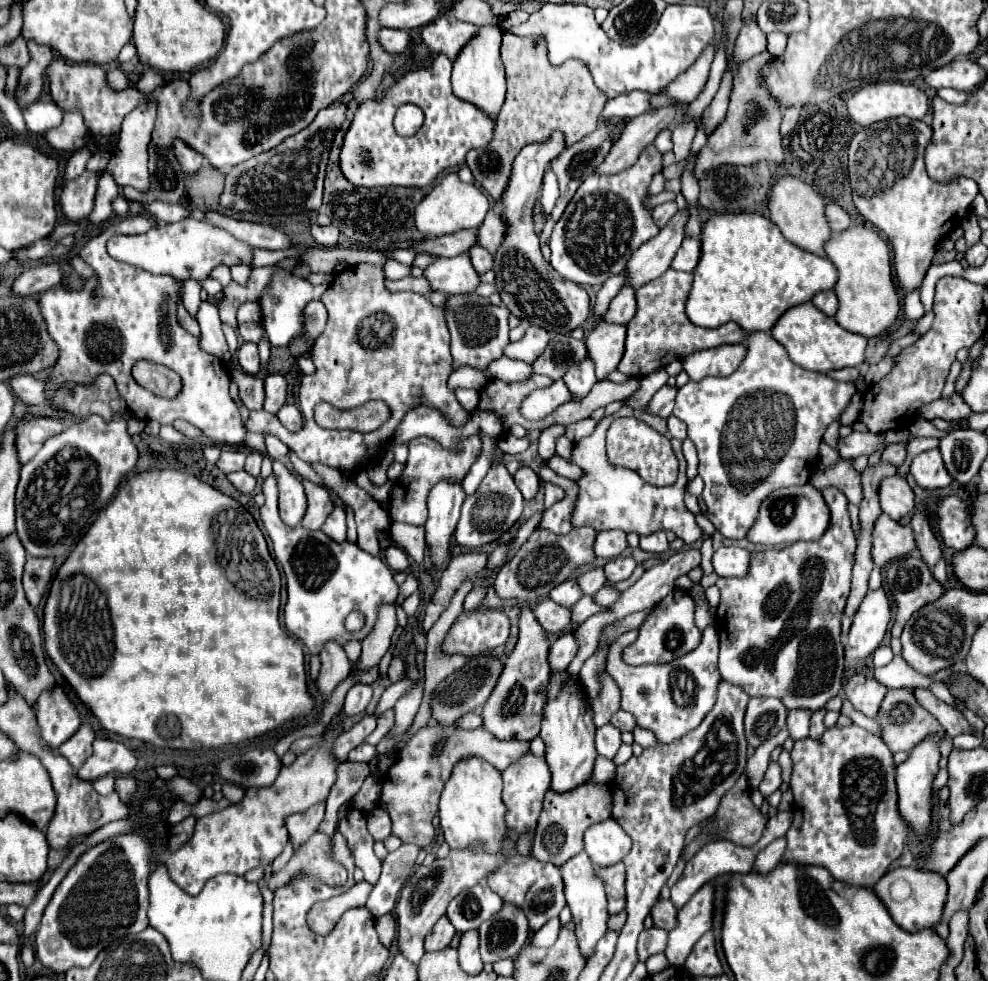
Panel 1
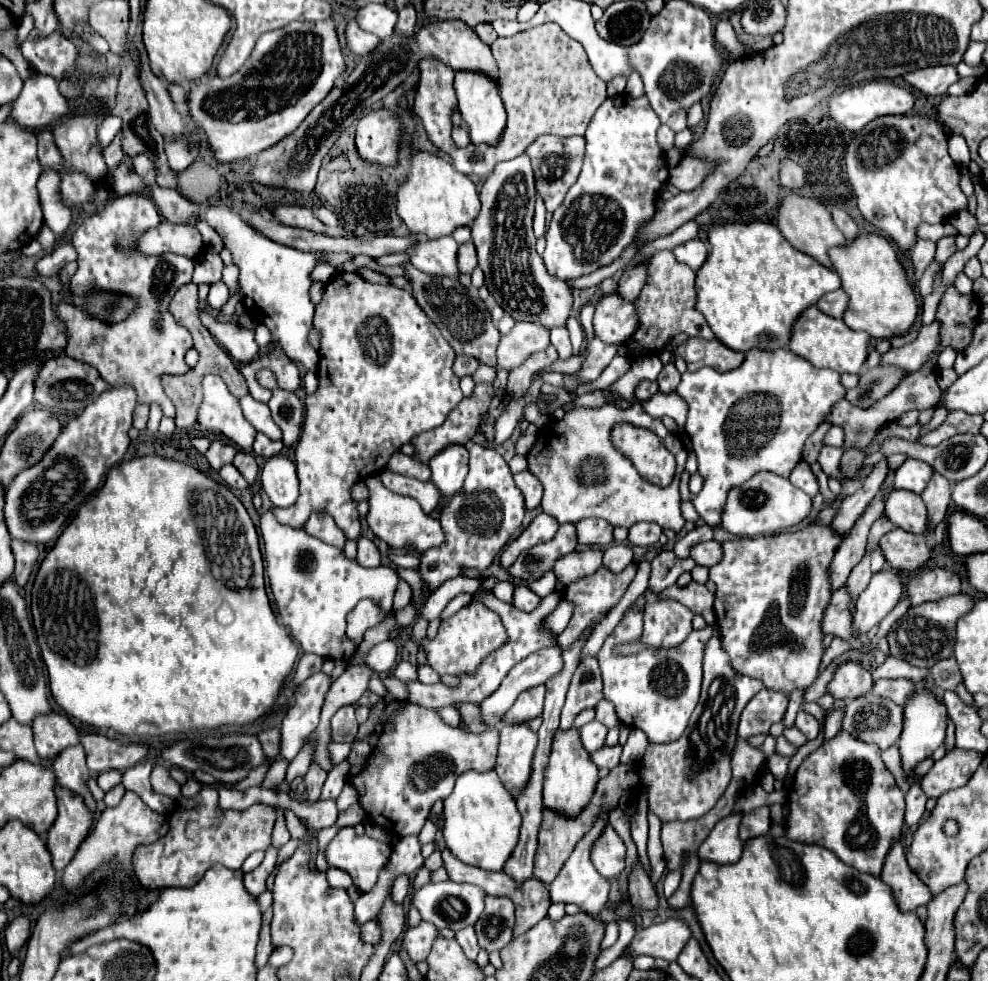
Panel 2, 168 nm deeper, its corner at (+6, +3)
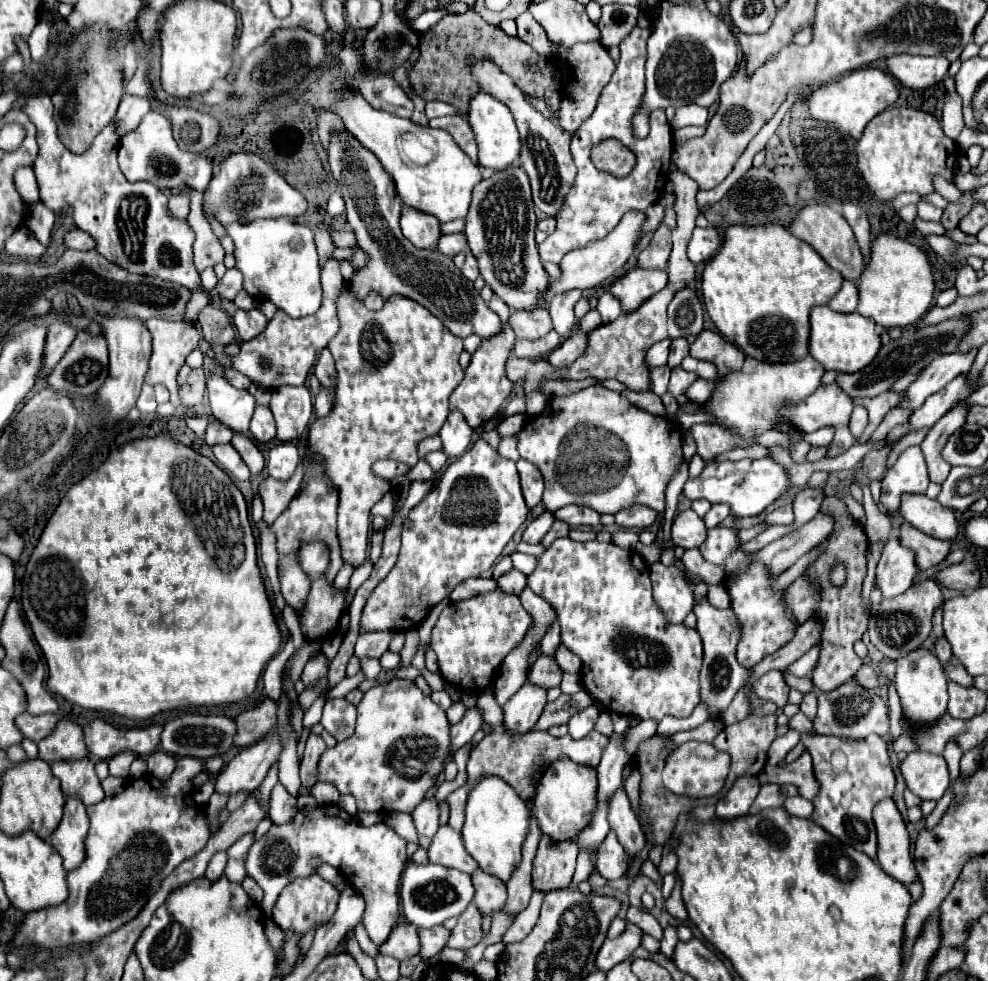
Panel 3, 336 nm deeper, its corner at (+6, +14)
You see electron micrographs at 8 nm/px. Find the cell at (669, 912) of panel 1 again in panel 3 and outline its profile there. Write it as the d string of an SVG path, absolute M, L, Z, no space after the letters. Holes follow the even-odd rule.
M618 789L610 801L610 827L618 835L618 841L622 843L630 861L646 847L646 837L624 789Z

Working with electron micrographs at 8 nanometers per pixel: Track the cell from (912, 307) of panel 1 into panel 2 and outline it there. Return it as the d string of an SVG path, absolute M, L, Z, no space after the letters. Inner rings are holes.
M918 240L912 248L912 262L916 268L916 278L922 276L922 272L926 270L926 266L934 260L934 252L936 252L936 242L932 240Z

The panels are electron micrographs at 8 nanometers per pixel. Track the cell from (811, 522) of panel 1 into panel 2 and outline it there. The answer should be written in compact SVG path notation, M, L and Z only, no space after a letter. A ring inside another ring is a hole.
M758 472L746 484L738 488L730 488L730 496L726 498L726 508L722 510L722 528L736 536L760 536L772 534L778 530L788 530L798 526L804 518L808 518L812 508L812 498L804 494L800 488L792 486L788 478L782 478L772 472Z

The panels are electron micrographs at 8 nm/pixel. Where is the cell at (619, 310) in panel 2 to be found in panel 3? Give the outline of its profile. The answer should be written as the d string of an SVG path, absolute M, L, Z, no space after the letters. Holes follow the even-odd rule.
M636 267L628 271L624 277L620 277L608 289L608 293L620 301L622 313L634 313L646 299L662 291L666 285L668 285L666 271L646 271Z

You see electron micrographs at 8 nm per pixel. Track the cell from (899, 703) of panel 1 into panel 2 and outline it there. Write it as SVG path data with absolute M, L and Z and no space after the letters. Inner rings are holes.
M874 694L858 696L846 702L842 730L856 740L888 750L902 732L902 706Z

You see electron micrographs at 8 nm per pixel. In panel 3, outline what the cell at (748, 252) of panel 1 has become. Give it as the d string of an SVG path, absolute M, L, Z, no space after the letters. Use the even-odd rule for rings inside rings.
M730 225L724 231L724 241L722 241L718 253L710 261L706 261L706 267L704 267L704 273L702 273L702 297L704 297L706 311L712 319L712 323L718 327L720 335L726 337L730 343L738 345L740 349L744 349L752 359L758 359L758 361L794 361L794 357L808 355L808 331L810 331L808 315L810 315L810 309L814 305L826 305L828 299L840 289L842 279L844 277L838 271L834 271L808 243L794 237L782 225Z

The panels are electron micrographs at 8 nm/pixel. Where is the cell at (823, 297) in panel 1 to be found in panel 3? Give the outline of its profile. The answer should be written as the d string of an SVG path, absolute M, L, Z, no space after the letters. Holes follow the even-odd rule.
M844 279L840 291L828 301L828 307L834 311L840 311L840 313L852 313L852 311L856 311L856 305L858 305L856 283Z

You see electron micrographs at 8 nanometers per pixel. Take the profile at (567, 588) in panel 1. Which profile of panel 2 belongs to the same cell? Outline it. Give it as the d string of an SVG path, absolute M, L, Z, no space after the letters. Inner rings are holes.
M546 572L546 574L542 574L538 580L528 580L528 588L530 588L534 594L538 594L540 598L548 596L548 594L554 590L554 584L556 584L554 572Z

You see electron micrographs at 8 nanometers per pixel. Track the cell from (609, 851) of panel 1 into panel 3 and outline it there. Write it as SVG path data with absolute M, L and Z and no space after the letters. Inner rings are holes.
M610 831L598 849L596 869L604 879L618 879L626 873L628 867L630 867L630 861L616 839L616 833Z

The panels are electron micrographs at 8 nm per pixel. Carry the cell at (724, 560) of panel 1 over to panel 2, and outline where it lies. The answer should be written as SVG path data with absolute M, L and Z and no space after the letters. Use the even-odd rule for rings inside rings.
M708 540L708 542L700 542L690 550L690 558L700 564L700 566L714 566L720 562L722 558L722 546L716 540Z

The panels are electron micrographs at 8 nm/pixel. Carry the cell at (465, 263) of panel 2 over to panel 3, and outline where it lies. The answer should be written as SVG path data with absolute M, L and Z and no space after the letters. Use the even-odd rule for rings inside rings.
M452 233L452 235L444 235L442 241L438 241L438 251L448 255L448 257L454 257L462 251L466 251L468 247L468 241L466 241L466 235L464 233Z

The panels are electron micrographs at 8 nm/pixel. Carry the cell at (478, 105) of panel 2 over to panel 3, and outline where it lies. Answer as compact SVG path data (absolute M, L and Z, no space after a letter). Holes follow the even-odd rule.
M478 91L470 99L470 109L468 109L468 121L474 131L474 139L478 145L478 159L480 165L490 167L494 171L502 171L508 165L518 161L518 149L520 149L520 139L518 139L518 129L514 125L510 109L490 93Z

